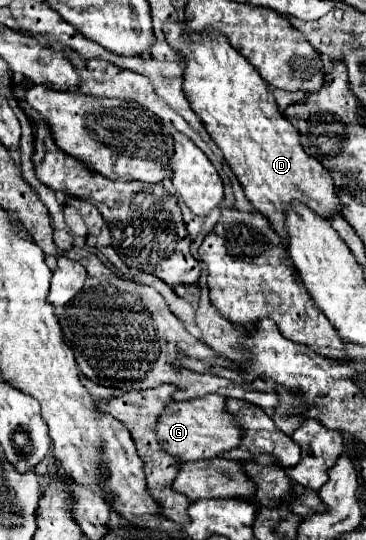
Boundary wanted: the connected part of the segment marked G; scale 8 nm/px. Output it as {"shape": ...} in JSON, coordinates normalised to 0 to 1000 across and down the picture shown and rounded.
{"shape":[[[593,728],[489,746],[467,743],[462,750],[451,750],[451,761],[440,761],[440,769],[429,772],[423,806],[434,828],[495,854],[577,850],[609,835],[642,831],[658,817],[658,798],[642,791],[637,769],[615,761],[615,735]]]}

